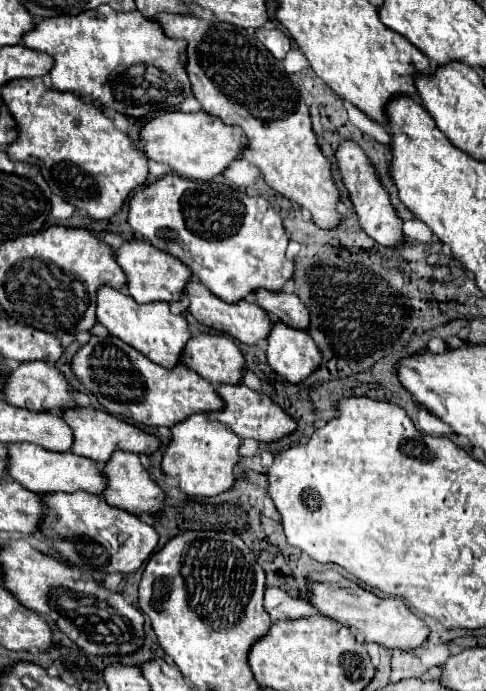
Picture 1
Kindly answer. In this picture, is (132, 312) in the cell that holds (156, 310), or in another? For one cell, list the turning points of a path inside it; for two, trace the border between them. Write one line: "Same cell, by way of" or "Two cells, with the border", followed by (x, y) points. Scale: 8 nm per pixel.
Same cell, by way of (137, 326)

